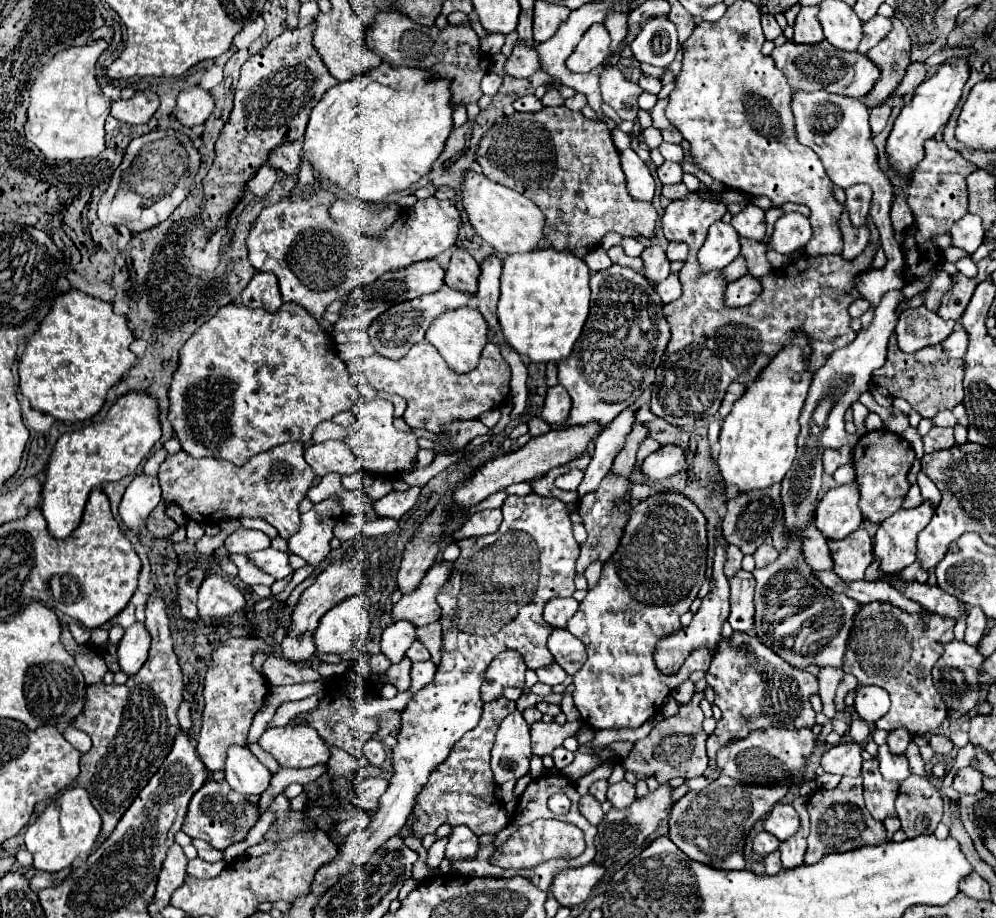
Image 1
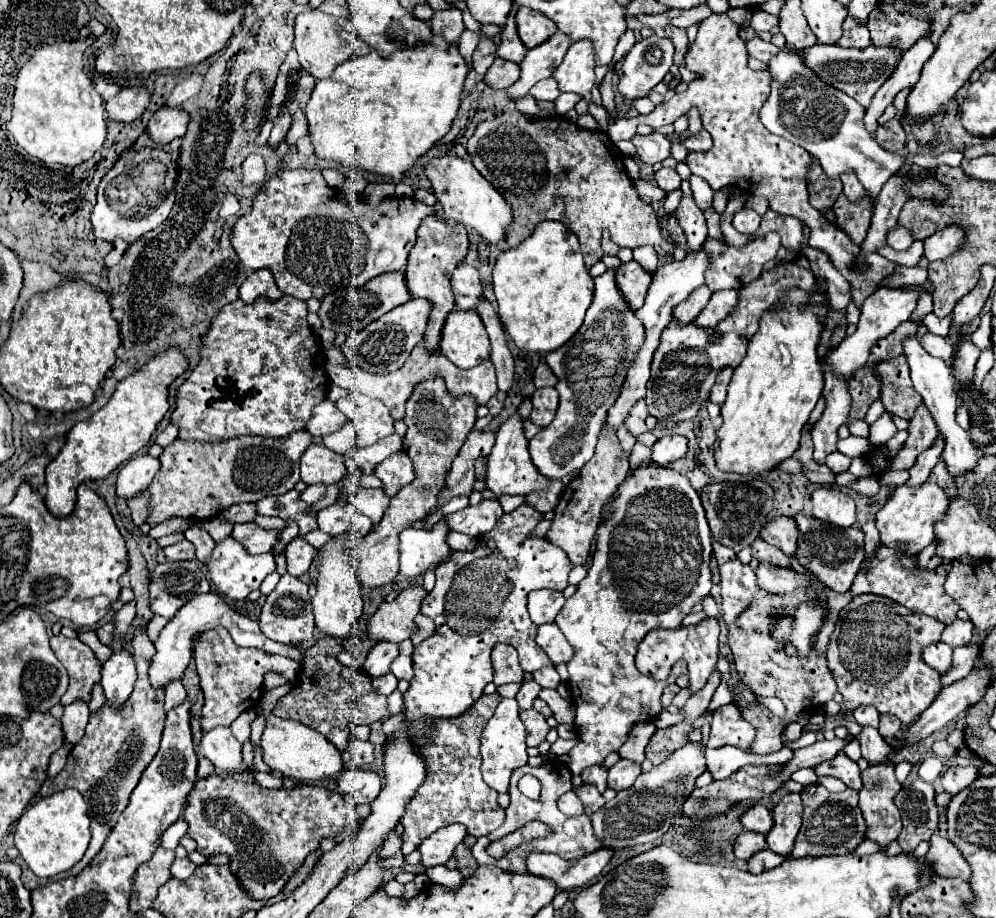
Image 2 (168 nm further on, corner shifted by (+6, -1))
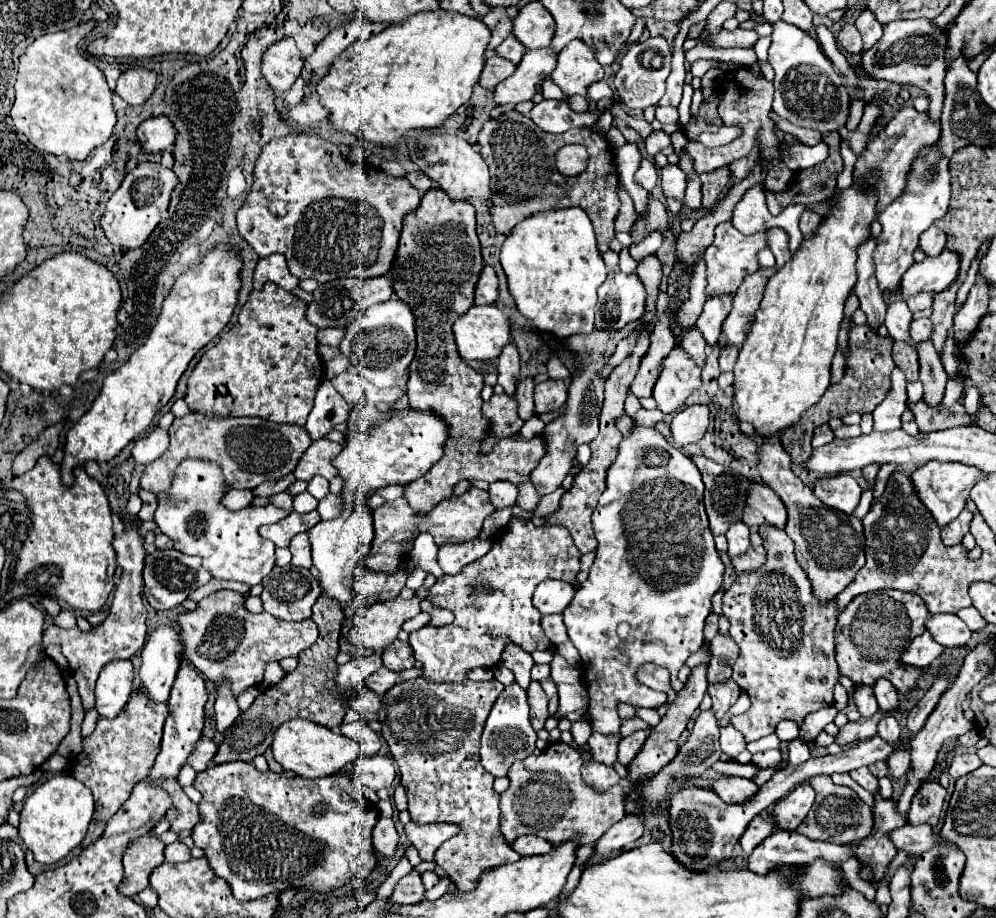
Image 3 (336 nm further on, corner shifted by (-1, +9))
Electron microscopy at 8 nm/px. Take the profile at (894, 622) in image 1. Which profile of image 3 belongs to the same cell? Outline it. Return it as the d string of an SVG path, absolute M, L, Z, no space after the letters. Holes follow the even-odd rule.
M873 591L857 595L837 617L835 627L835 653L839 673L853 681L853 687L873 687L877 677L885 677L901 695L911 695L917 689L919 679L925 675L923 669L901 665L901 653L911 645L915 637L925 633L925 621L931 613L925 609L921 597L905 591Z

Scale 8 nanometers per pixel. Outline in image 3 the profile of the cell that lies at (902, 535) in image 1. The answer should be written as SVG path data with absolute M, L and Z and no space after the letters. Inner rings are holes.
M929 461L911 473L911 481L917 497L921 497L921 503L925 505L925 509L933 513L933 519L937 521L939 527L945 527L963 511L969 489L977 483L977 479L979 479L977 469L969 465L957 465L957 463L945 463L945 461Z

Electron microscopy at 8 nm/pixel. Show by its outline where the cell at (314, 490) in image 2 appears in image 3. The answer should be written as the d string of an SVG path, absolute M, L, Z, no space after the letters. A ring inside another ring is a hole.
M313 477L313 481L309 481L307 491L315 497L315 499L323 499L329 493L329 481L325 477Z

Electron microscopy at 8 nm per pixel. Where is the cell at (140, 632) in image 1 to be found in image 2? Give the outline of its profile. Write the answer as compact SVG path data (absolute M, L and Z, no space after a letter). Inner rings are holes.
M128 651L114 653L104 665L102 665L102 691L106 697L106 705L110 707L122 707L130 693L136 679L136 667L134 659Z

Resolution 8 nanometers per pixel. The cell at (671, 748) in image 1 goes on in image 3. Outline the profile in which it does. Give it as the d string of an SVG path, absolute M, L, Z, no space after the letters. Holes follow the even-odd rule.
M717 635L711 641L711 661L709 661L709 683L731 679L731 667L737 659L737 645L729 637Z

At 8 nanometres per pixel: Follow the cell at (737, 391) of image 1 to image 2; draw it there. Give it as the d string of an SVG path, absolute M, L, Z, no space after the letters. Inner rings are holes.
M724 367L724 369L718 373L716 383L714 383L712 391L710 391L710 401L712 401L712 403L718 403L718 405L724 403L724 399L726 399L726 389L728 389L728 383L730 383L730 377L732 377L732 371L734 371L732 367Z

